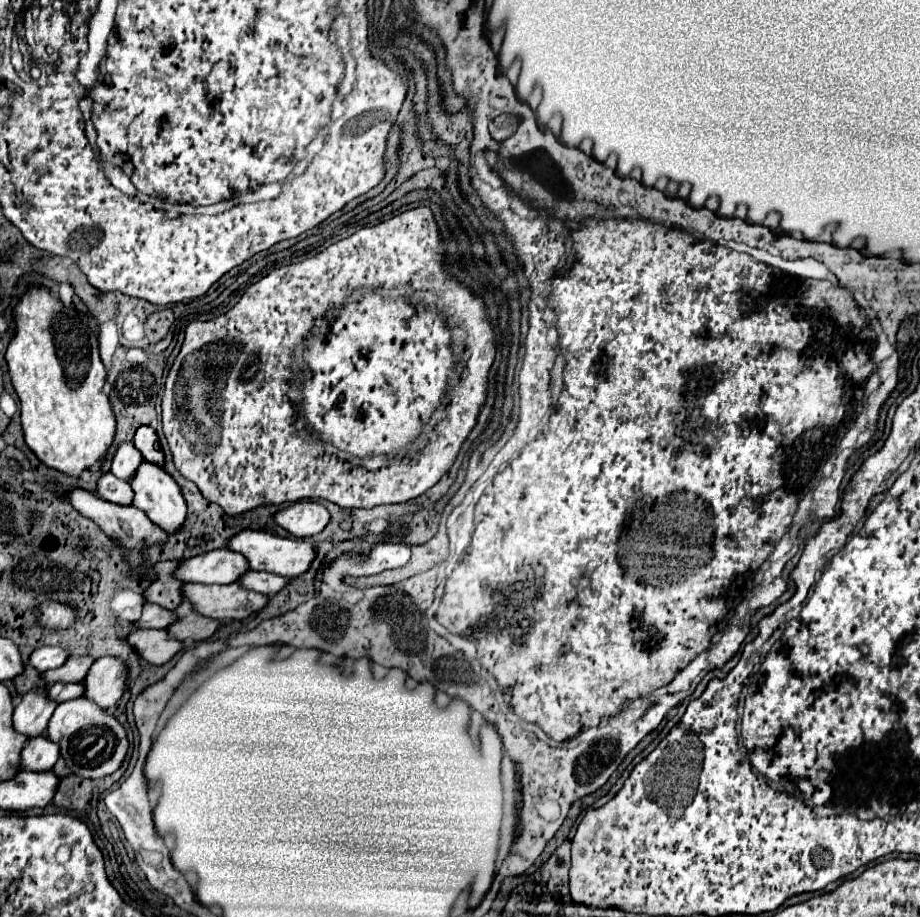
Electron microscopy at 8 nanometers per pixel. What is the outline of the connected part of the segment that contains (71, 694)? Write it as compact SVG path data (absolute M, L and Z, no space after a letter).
M55 683L53 687L47 689L47 699L59 705L49 721L45 735L53 743L59 743L61 757L75 775L87 779L99 779L119 769L119 765L127 755L129 741L123 725L115 717L107 715L93 701L81 695L83 695L83 683Z

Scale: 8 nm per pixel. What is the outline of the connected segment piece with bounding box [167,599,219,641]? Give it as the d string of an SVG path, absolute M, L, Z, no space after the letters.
M183 599L183 603L173 613L177 619L175 619L175 623L171 623L171 627L167 627L167 631L169 631L169 635L177 637L179 641L209 639L219 627L219 621L197 615L191 609L191 603L187 603L187 599Z

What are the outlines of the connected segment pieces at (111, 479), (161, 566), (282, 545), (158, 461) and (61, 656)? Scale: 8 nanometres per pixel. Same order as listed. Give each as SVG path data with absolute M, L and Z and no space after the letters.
M111 471L103 473L97 481L97 493L111 503L119 503L119 505L131 505L133 501L133 489L127 481L115 479L115 475Z
M159 561L151 569L151 583L145 591L145 601L155 603L163 609L175 609L181 603L181 581L171 577L177 561Z
M251 529L239 531L239 535L233 535L227 541L227 549L245 555L249 569L277 573L277 575L287 577L287 579L293 579L293 577L305 573L309 569L313 557L315 557L315 549L309 543L301 543L301 541L295 541L295 539L283 539L283 537L277 537L273 533L251 531Z
M141 425L135 433L135 439L133 439L135 447L141 451L143 459L149 461L149 463L155 463L155 465L163 465L163 453L161 453L161 447L159 447L159 439L157 439L157 433L153 427L149 425Z
M39 647L31 653L29 663L39 671L45 673L49 669L57 669L67 661L67 651L63 651L61 647Z

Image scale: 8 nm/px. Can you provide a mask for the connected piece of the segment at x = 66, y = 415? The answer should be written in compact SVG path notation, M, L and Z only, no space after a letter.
M29 285L13 309L15 335L5 351L11 383L21 401L21 427L29 449L53 469L77 477L95 461L103 459L107 447L115 437L115 415L107 395L101 391L107 371L99 357L99 343L95 331L89 327L89 315L75 307L65 307L63 301L47 287Z

